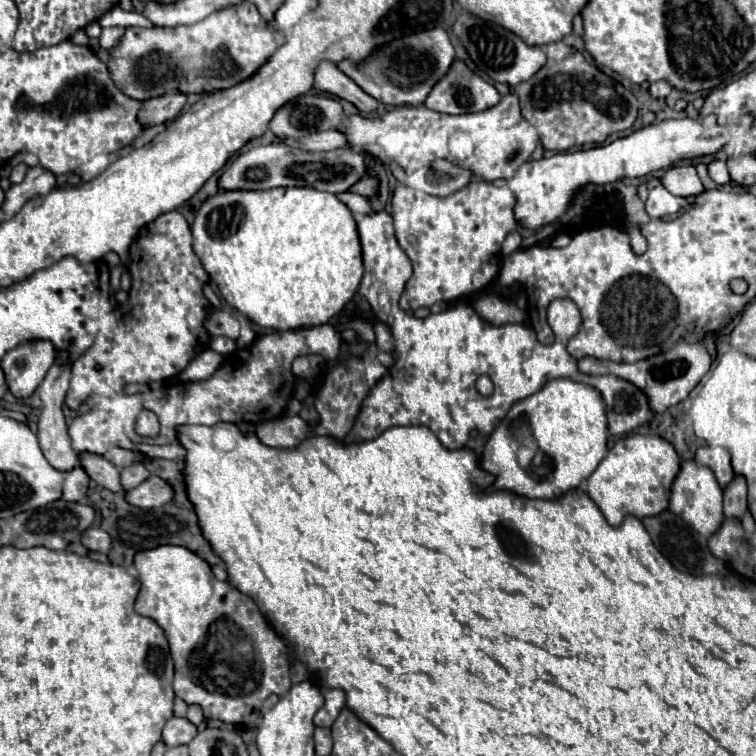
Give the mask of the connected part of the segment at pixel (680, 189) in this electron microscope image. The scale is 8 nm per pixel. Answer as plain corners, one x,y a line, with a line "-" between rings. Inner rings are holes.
673,166
661,176
661,184
673,196
697,196
705,188
693,166

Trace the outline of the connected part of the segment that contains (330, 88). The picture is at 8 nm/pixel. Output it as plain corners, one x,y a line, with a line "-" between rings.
323,60
315,68
313,88
321,90
321,92
329,92
337,98
343,98
343,100
355,104
359,108
359,112
363,112
363,114
373,114
377,108
375,98
365,94
349,76
345,76
335,64
331,64
327,60

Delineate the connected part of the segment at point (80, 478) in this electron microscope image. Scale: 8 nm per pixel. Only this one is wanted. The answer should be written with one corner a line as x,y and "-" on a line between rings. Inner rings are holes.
77,466
75,470
71,470
69,474
65,474
65,480
63,480
63,500
69,500
69,502
79,502
85,498
87,494
87,474
81,466

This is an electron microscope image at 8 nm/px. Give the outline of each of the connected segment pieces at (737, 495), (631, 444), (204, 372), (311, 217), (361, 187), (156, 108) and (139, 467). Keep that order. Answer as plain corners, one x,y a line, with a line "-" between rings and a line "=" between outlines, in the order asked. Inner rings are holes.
735,474
735,478
723,490
725,498
725,516
739,518
747,510
747,482
743,476
=
629,434
613,444
613,448
589,476
587,494
593,502
597,502
611,526
619,526
629,514
637,518
653,516
667,508
669,488
679,472
679,466
681,460
665,438
653,434
=
203,350
201,354
197,354
189,366
180,374
183,382
204,381
209,379
215,370
219,368
219,364
223,362
223,356
213,352
213,350
=
315,188
217,192
203,202
191,230
193,250
221,296
263,328
297,330
327,324
351,302
363,278
361,242
353,212
335,194
=
365,174
361,180
357,180
357,184
353,184
353,188
349,188
349,192
361,194
365,198
375,198
377,192
379,192
379,182
377,182
375,176
=
177,90
167,92
165,96
159,96
159,98
151,98
141,106
137,120
141,120
143,128
151,128
157,124
171,122
177,118
181,108
185,106
185,100
187,100
187,96
177,92
=
141,462
131,464
121,470
121,486
123,486
123,490
131,490
131,488
139,486
143,480
147,480
149,476
151,474
145,470
145,466

